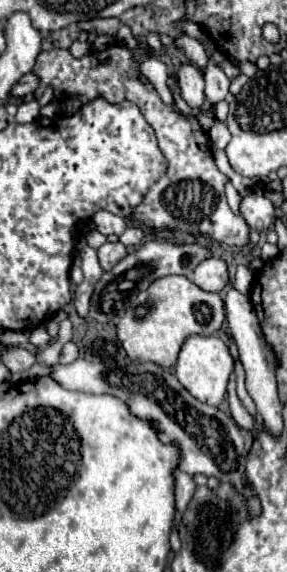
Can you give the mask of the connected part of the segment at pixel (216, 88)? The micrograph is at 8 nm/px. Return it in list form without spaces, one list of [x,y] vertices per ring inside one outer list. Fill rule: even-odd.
[[[213,44],[211,46],[211,52],[213,56],[209,58],[209,64],[203,72],[203,78],[205,78],[205,96],[209,100],[211,106],[215,106],[217,102],[225,100],[225,96],[229,94],[229,78],[223,74],[223,70],[219,68],[219,62],[225,58]]]

